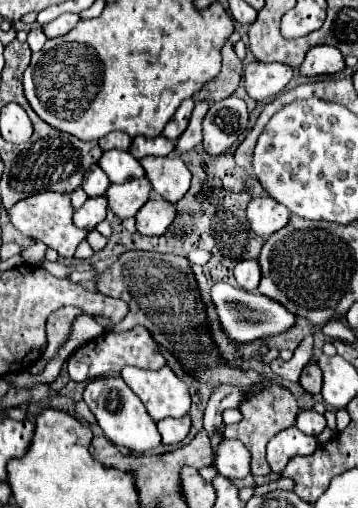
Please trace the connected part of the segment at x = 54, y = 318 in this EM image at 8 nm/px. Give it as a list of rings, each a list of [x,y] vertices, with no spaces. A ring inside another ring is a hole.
[[[67,306],[67,310],[57,310],[57,312],[53,312],[49,316],[49,320],[47,320],[47,338],[49,338],[49,344],[47,344],[47,350],[43,352],[43,356],[31,366],[31,374],[43,372],[45,364],[49,362],[49,358],[53,358],[55,352],[57,352],[57,348],[67,340],[69,332],[71,332],[71,324],[73,324],[73,320],[79,314],[82,314],[80,308]]]

